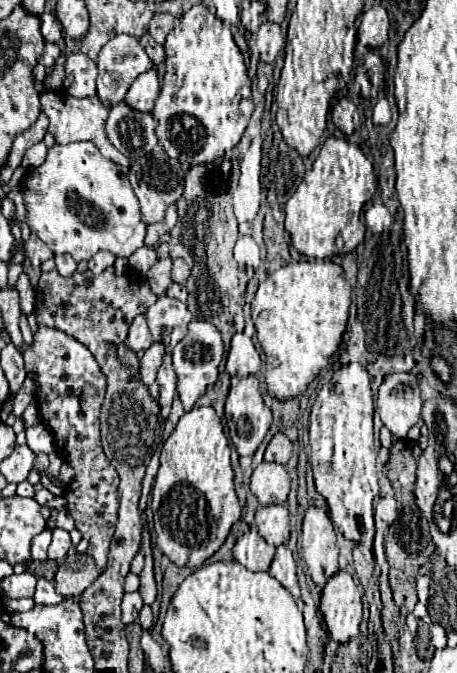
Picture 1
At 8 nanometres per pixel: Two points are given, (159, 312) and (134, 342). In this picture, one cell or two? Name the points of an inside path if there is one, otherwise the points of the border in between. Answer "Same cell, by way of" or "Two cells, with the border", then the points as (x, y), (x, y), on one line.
Two cells, with the border (145, 314), (148, 329), (150, 330), (150, 333), (152, 334), (152, 339), (155, 342)

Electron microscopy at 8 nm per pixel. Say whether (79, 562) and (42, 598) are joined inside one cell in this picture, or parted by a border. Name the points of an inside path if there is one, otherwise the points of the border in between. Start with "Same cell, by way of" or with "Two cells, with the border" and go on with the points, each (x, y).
Two cells, with the border (53, 582), (55, 583), (55, 590), (60, 595), (63, 595), (65, 598)

